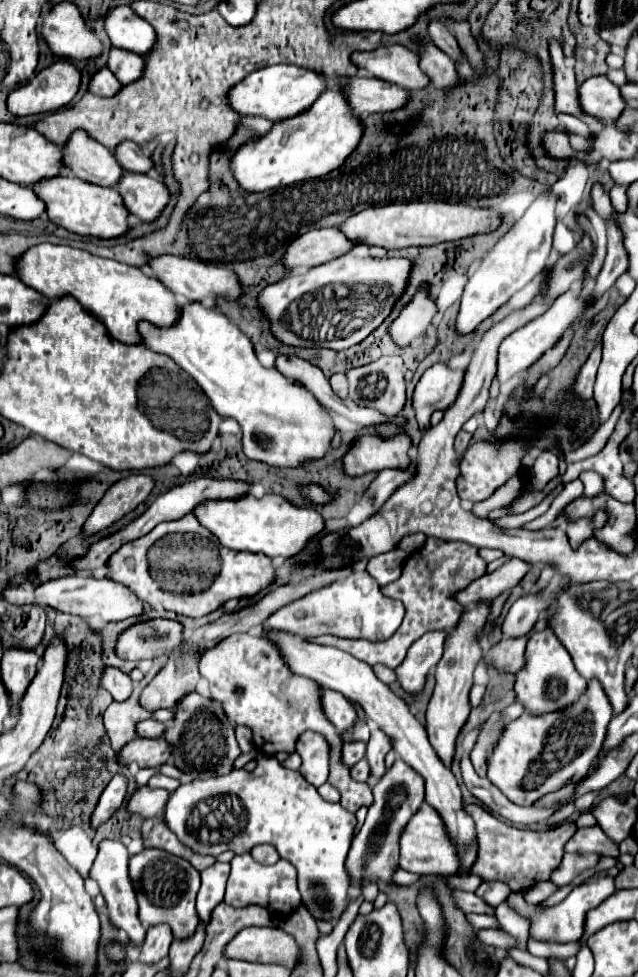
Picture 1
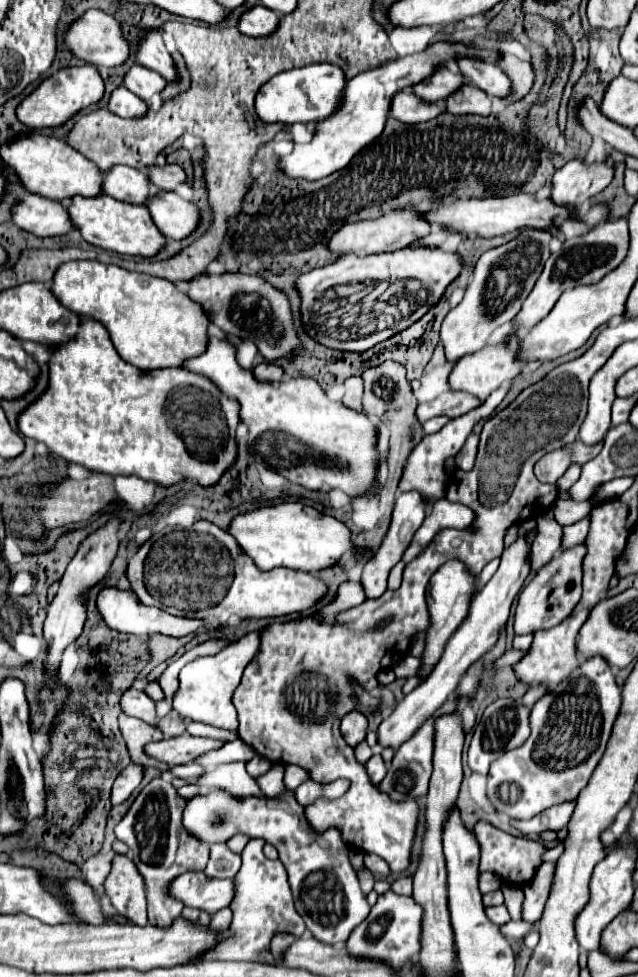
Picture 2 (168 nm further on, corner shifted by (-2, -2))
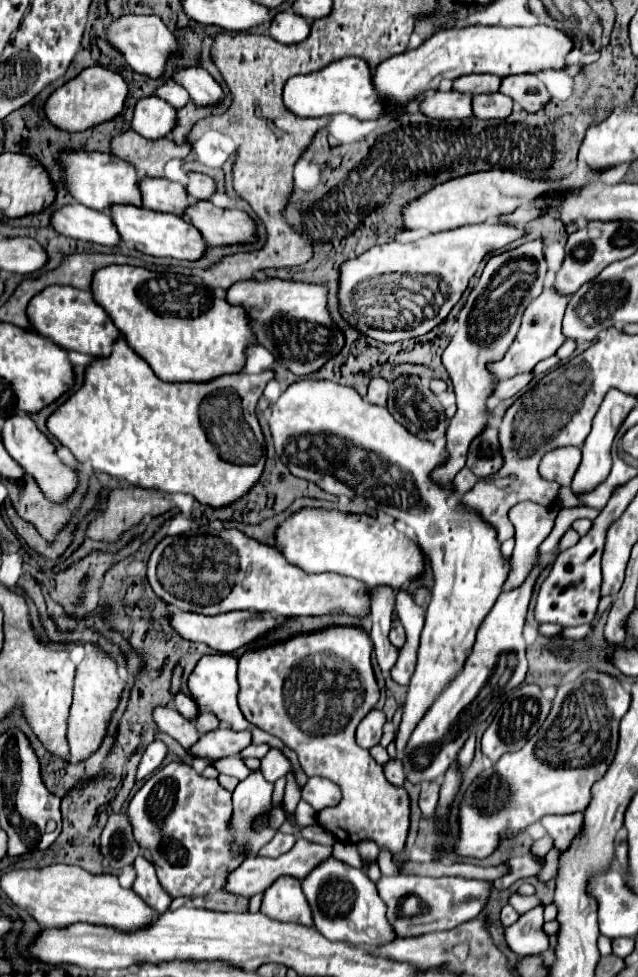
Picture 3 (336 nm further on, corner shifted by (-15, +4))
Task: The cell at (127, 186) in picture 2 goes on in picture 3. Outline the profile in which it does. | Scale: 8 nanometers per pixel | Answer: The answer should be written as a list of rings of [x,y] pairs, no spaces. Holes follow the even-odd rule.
[[[141,178],[139,188],[143,194],[145,208],[185,218],[189,200],[187,200],[187,190],[183,184],[171,182],[165,178]]]

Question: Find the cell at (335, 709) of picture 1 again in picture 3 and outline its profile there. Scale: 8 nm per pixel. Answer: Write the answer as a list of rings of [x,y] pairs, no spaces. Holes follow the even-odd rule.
[[[371,710],[357,726],[357,744],[363,748],[377,746],[381,740],[381,728],[385,724],[385,714],[381,710]]]

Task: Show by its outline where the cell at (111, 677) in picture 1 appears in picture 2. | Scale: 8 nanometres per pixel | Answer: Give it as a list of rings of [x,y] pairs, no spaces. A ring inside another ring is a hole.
[[[134,686],[128,688],[128,690],[122,694],[120,706],[122,706],[122,712],[124,712],[124,714],[142,718],[142,720],[148,722],[148,724],[156,724],[154,700],[148,698],[142,690],[136,690]]]

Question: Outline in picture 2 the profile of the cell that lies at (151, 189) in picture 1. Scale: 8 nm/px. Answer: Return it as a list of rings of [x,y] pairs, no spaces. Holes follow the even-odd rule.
[[[158,192],[146,202],[150,216],[166,238],[186,238],[198,222],[198,208],[176,192]]]

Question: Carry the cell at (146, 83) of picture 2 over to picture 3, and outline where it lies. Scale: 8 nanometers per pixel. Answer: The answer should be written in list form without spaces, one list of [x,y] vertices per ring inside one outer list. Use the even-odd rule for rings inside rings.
[[[169,80],[169,82],[165,82],[159,90],[157,90],[157,96],[159,98],[163,98],[165,102],[169,102],[173,108],[183,108],[191,98],[189,98],[189,94],[187,94],[187,90],[181,86],[181,84],[177,84],[177,82],[173,82],[173,80]]]

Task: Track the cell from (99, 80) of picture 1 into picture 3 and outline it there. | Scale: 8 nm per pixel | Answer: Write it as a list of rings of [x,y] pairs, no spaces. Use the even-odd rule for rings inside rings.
[[[157,96],[143,98],[135,106],[131,126],[147,140],[165,138],[177,126],[177,110]]]

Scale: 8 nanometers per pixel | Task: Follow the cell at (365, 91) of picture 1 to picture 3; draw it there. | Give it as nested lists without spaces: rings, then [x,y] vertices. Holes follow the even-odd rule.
[[[455,90],[451,92],[427,92],[423,100],[419,102],[419,110],[435,120],[465,120],[473,116],[471,108],[471,94],[459,94]]]

